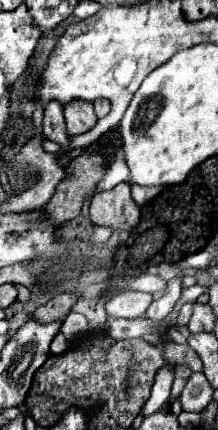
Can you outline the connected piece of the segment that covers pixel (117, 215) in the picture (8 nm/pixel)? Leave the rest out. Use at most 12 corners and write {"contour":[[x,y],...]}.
{"contour":[[121,182],[97,192],[89,218],[97,226],[129,230],[139,206]]}

